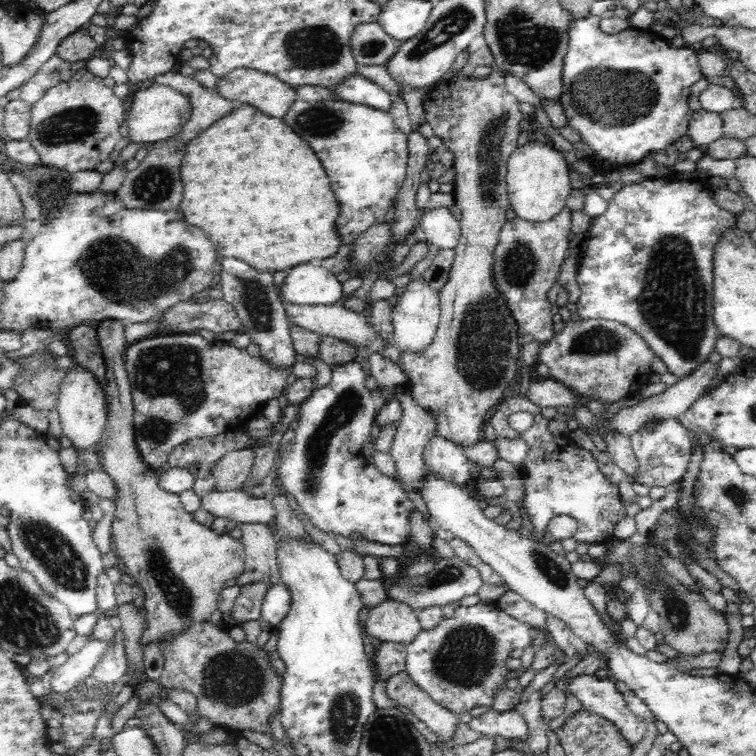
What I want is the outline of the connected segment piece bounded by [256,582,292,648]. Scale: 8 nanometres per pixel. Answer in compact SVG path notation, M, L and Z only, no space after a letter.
M281 582L271 585L264 595L261 615L259 618L262 632L256 638L256 645L263 647L270 638L270 635L276 631L277 626L284 620L286 613L291 606L292 597L288 588Z

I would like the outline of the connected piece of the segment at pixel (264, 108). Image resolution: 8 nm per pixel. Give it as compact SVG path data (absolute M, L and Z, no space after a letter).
M247 68L228 71L228 74L219 78L216 91L226 100L236 102L237 105L252 105L272 118L283 118L288 112L288 107L297 99L296 91L287 82L282 82L271 74Z

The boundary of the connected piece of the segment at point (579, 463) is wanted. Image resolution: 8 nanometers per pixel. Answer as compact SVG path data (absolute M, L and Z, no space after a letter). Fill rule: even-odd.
M522 394L508 399L504 397L490 412L488 422L493 426L497 437L521 438L529 446L528 454L522 463L523 508L536 532L540 535L547 534L546 526L550 518L568 514L578 522L578 532L573 535L577 542L586 542L589 545L605 544L614 538L614 526L627 516L626 503L618 492L618 485L614 486L602 474L590 451L576 448L574 444L560 446L558 442L554 442L547 426L547 418L542 415L537 404ZM514 412L530 412L534 415L533 424L523 434L508 425L508 416Z

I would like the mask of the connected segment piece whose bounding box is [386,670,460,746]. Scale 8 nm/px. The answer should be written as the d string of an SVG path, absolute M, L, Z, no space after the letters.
M405 670L400 674L390 676L386 684L386 692L390 699L396 701L398 705L410 709L415 717L438 736L440 741L448 743L448 746L455 745L452 740L455 738L456 728L460 724L456 713L449 712L448 709L433 702L428 694L416 687L415 682Z

